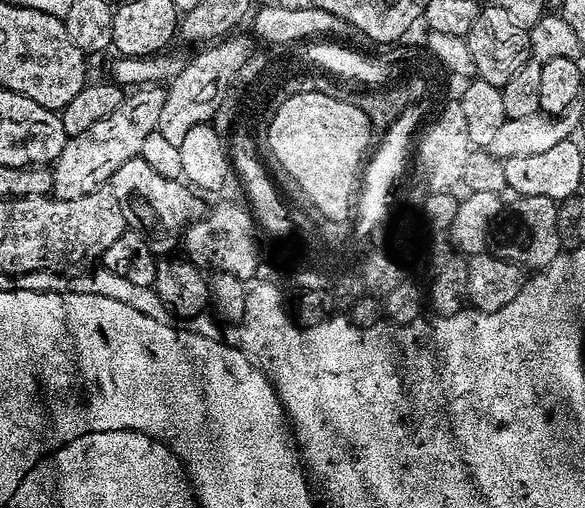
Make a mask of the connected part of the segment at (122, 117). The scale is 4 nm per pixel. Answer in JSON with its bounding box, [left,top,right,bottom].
[52,86,165,200]

